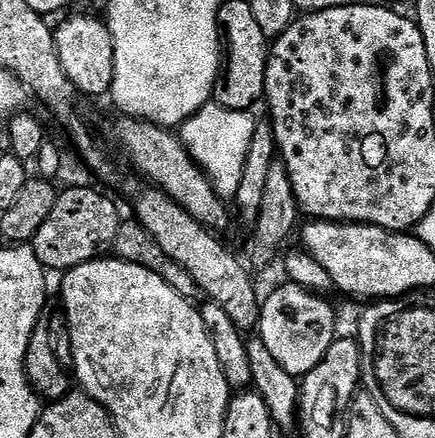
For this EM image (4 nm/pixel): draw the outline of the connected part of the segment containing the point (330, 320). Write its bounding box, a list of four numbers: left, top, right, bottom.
[258,282,337,377]

